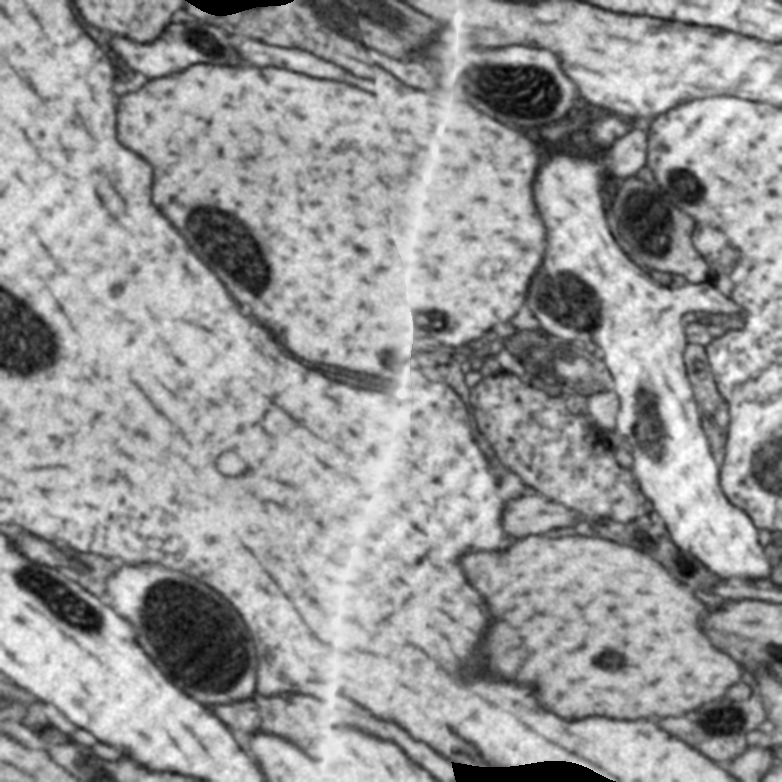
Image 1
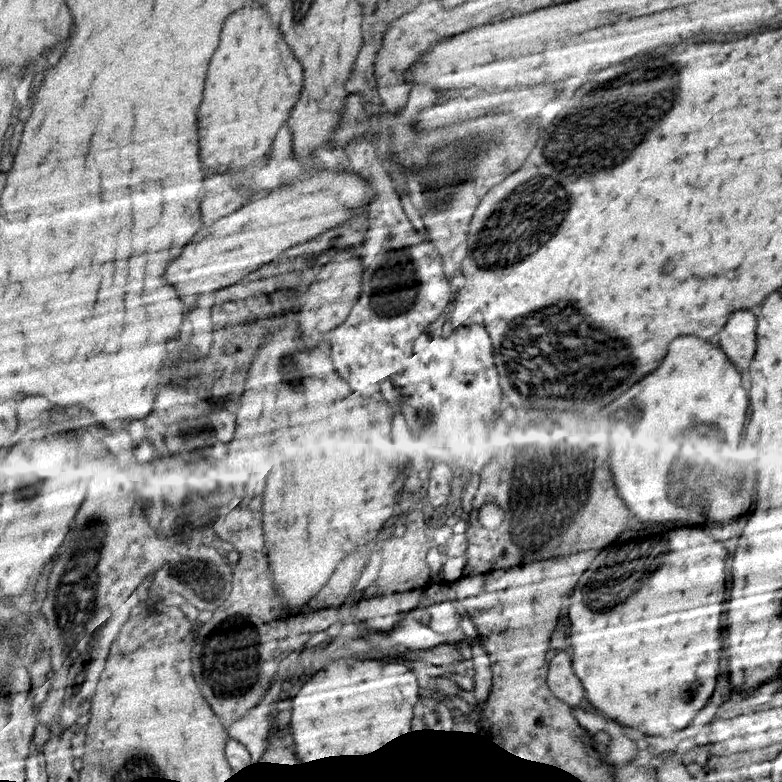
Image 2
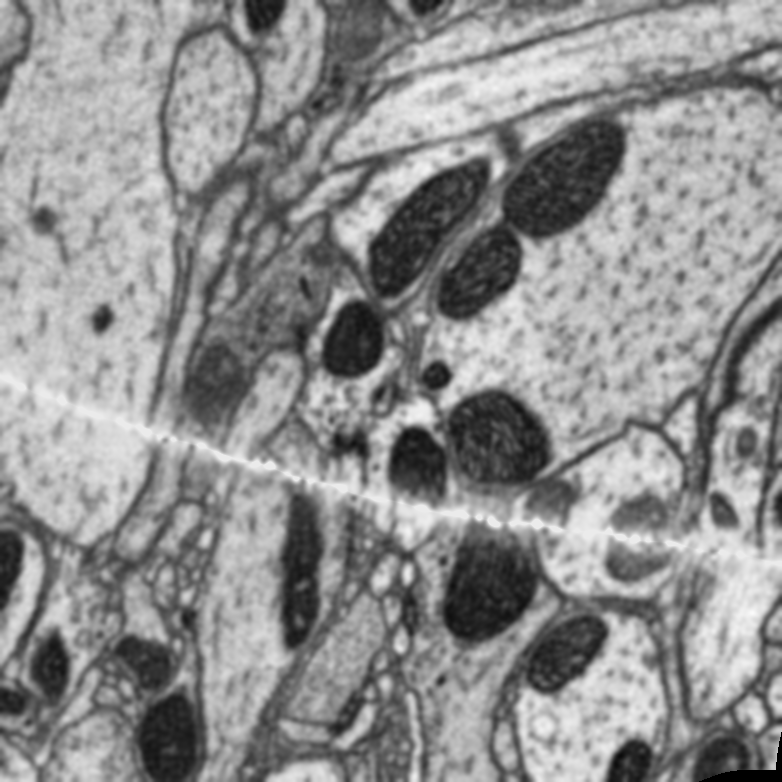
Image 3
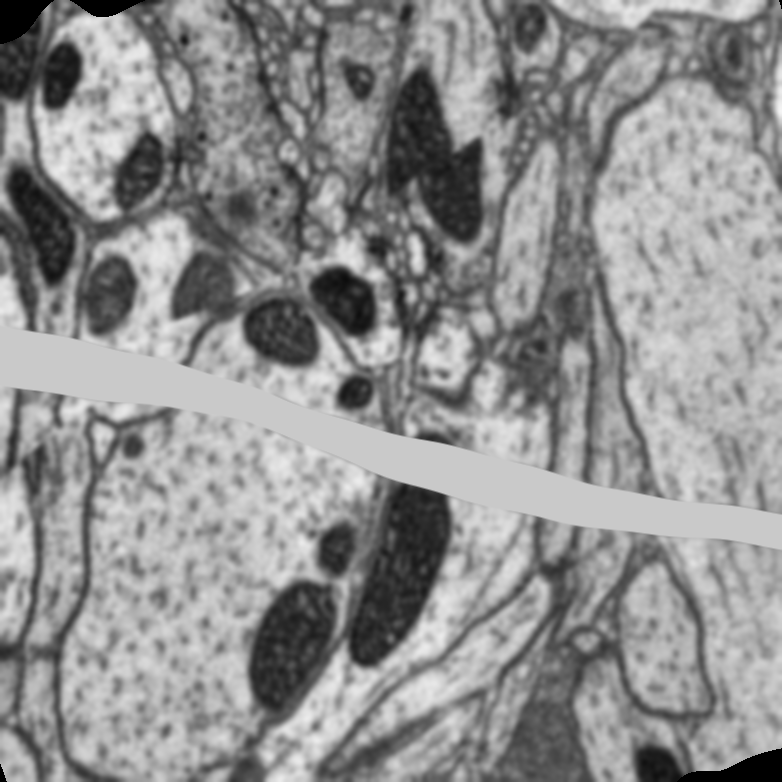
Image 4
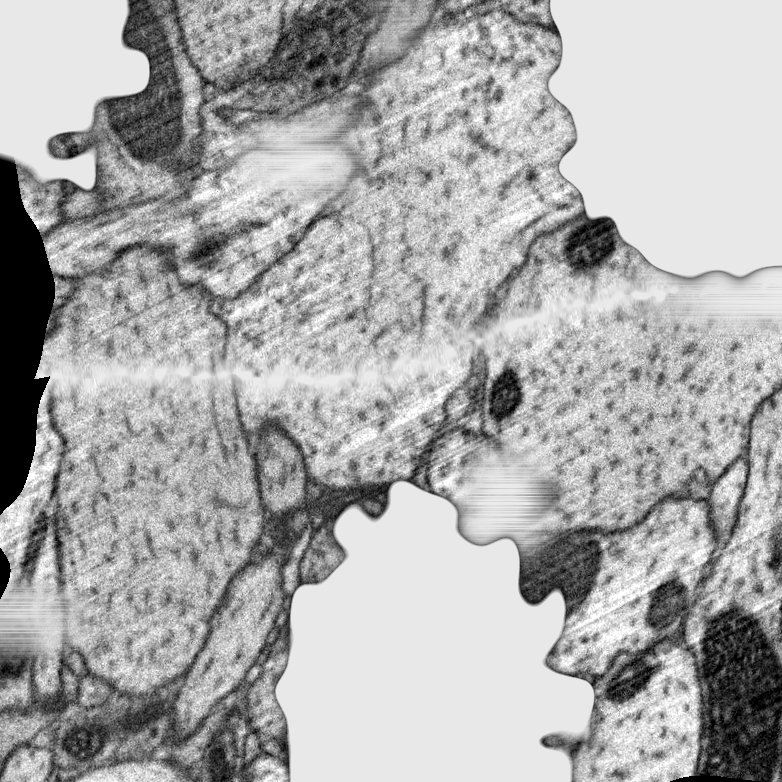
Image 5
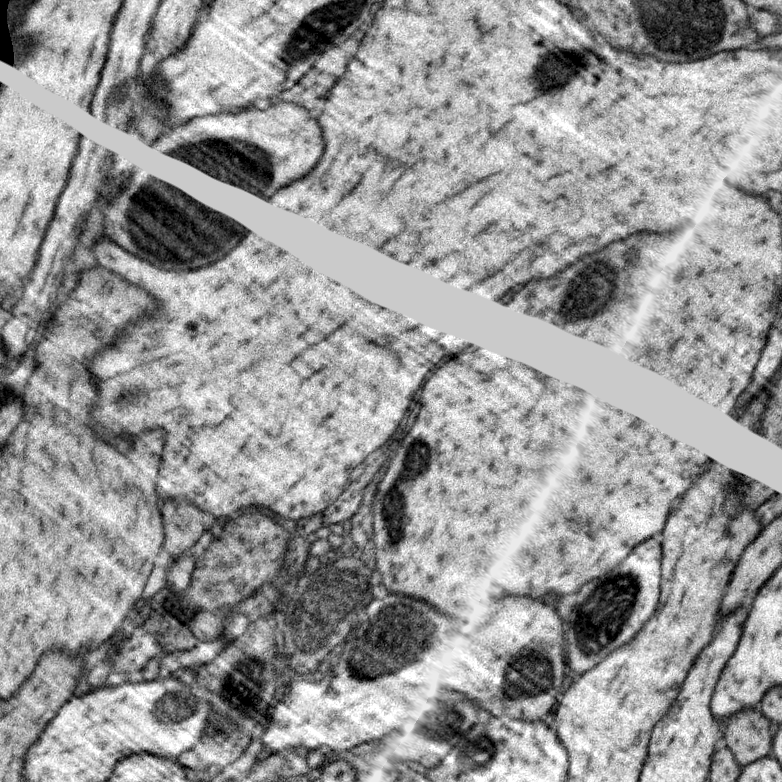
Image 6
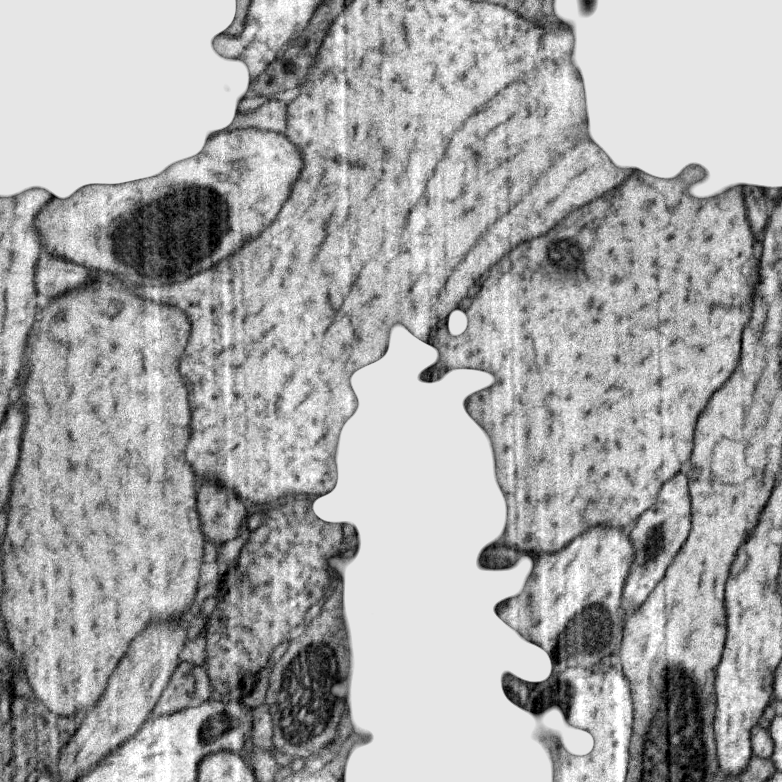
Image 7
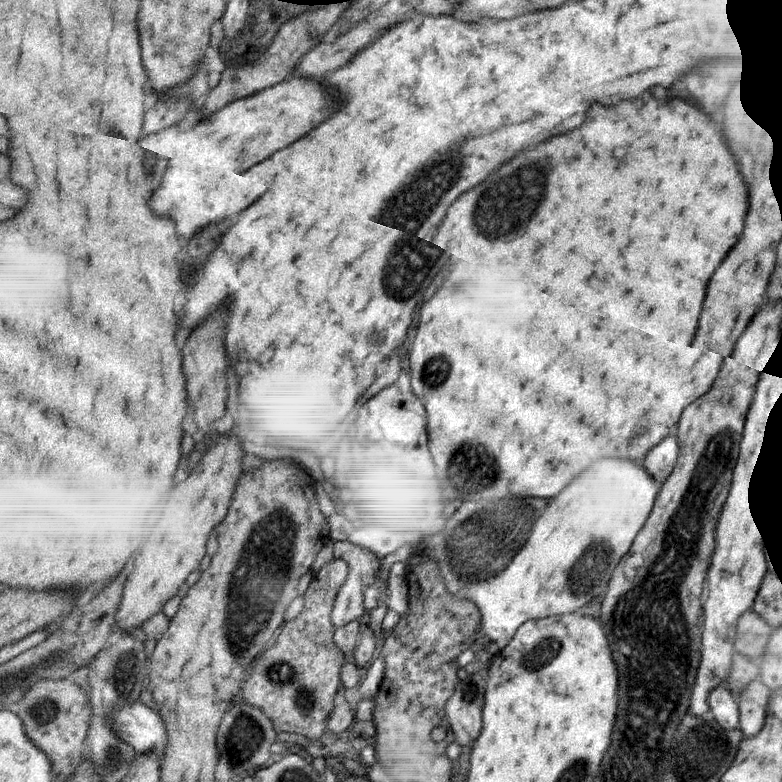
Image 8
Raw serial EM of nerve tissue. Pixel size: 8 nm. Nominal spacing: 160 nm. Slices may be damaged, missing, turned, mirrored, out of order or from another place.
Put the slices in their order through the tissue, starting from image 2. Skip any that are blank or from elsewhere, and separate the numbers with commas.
2, 3, 4, 8, 5, 7, 6, 1

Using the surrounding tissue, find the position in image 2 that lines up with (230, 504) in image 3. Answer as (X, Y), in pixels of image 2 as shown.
(246, 447)

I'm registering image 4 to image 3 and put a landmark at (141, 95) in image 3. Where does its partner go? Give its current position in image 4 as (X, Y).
(722, 602)

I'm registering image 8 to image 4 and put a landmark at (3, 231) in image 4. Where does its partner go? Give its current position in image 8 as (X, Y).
(689, 629)

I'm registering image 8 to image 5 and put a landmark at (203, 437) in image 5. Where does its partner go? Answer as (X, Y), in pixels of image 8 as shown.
(129, 396)

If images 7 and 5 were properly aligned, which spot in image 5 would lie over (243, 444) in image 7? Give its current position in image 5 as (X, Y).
(301, 458)

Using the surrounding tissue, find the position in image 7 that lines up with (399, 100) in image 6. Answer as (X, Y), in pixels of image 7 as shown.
(337, 111)

